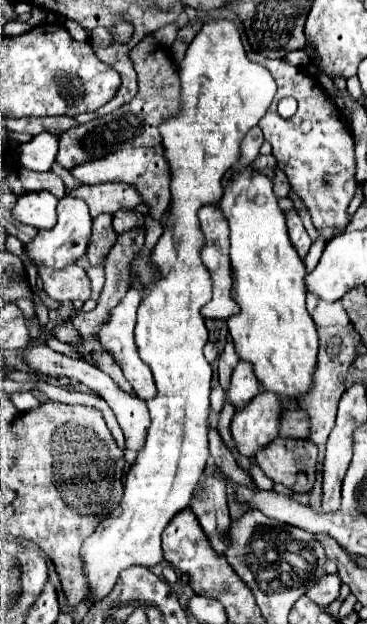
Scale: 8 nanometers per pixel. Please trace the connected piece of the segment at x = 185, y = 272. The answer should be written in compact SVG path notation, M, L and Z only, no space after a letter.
M217 18L203 24L195 40L189 44L183 62L179 64L181 78L181 100L183 108L177 118L171 122L163 122L163 148L165 158L169 158L171 166L171 216L167 220L165 232L153 248L153 262L161 272L161 278L151 288L151 294L143 300L137 310L137 326L135 326L135 342L139 348L139 356L143 362L151 366L157 396L147 400L147 408L151 414L151 426L147 430L147 442L137 452L137 460L131 464L125 476L125 496L117 510L113 510L99 528L87 538L83 544L83 562L85 574L89 580L89 588L95 596L95 602L105 598L117 582L121 570L133 564L155 566L163 560L161 550L161 534L167 524L185 510L191 502L195 486L203 480L203 470L209 458L209 390L211 390L211 366L203 356L203 346L207 344L207 328L205 318L201 316L201 308L211 300L211 280L209 272L199 258L199 250L203 246L203 236L199 230L197 210L205 204L215 204L223 196L221 180L227 170L239 158L239 144L249 128L253 128L259 118L269 108L275 96L275 80L269 70L261 64L255 64L247 58L239 28L233 20Z

